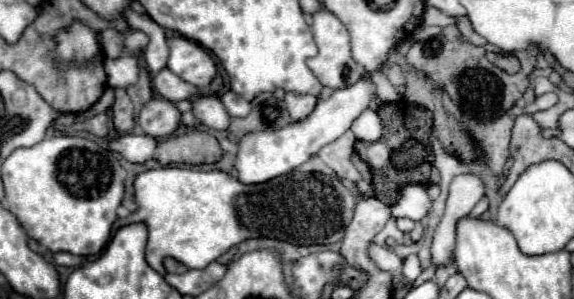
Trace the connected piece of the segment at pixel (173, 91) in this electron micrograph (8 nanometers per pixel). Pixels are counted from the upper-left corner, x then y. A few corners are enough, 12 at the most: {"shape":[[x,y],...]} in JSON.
{"shape":[[168,68],[152,78],[154,90],[170,102],[190,100],[198,86],[182,82]]}

